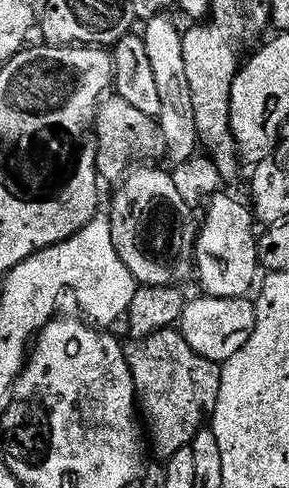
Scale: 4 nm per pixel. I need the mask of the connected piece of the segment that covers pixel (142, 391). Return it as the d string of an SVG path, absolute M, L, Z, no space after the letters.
M173 326L141 339L130 339L128 343L124 345L125 357L133 375L133 390L144 431L148 439L149 436L153 439L154 454L161 456L162 461L169 460L171 454L190 447L212 417L219 398L222 365L197 354Z

